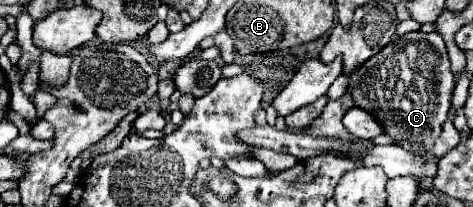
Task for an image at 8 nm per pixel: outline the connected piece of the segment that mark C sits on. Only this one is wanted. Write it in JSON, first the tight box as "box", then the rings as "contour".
{"box":[347,32,453,152],"contour":[[[409,32],[397,42],[387,44],[353,72],[347,92],[353,96],[355,106],[375,114],[385,134],[395,138],[399,146],[411,148],[411,152],[431,152],[431,144],[439,136],[441,124],[447,120],[453,88],[451,62],[441,34]]]}

